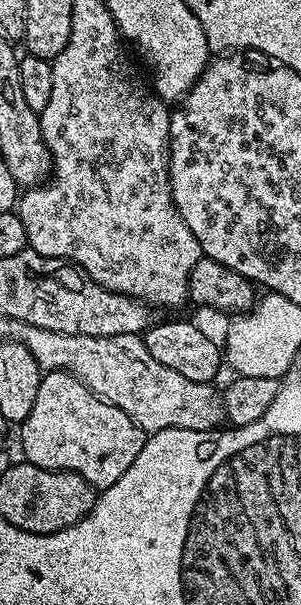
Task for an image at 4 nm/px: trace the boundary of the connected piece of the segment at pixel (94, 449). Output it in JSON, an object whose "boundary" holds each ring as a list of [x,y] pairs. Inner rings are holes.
{"boundary":[[[64,369],[43,373],[41,387],[37,387],[37,399],[33,402],[33,411],[18,426],[19,441],[23,444],[23,453],[28,462],[42,469],[64,469],[76,473],[90,483],[97,491],[109,488],[137,459],[145,440],[143,430],[117,407],[105,403],[85,383],[81,383],[73,374]]]}

